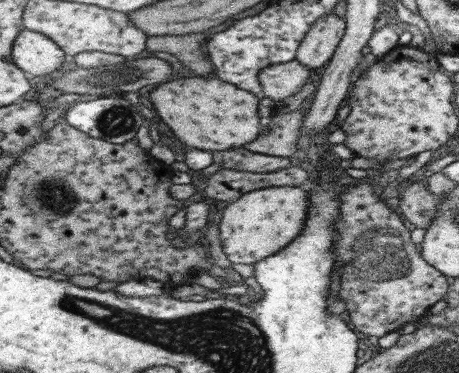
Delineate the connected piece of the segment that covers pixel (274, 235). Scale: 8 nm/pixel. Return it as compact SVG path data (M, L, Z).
M309 186L267 187L247 193L232 202L221 221L221 239L229 259L235 263L255 264L279 253L299 237L309 207Z

